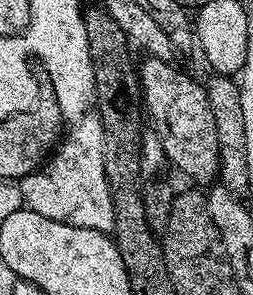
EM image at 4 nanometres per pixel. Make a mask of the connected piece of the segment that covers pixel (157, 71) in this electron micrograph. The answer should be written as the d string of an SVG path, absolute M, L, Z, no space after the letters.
M149 57L143 58L143 63L140 63L140 95L144 100L144 111L148 116L148 123L152 126L153 134L157 135L160 145L164 149L166 158L168 160L169 166L179 167L184 174L190 179L195 179L198 183L206 183L205 185L210 185L218 179L218 158L220 157L220 149L218 148L218 142L216 141L216 121L212 117L212 105L208 105L208 93L206 92L205 86L201 82L197 83L190 75L185 75L182 71L177 71L176 68L170 67L171 65L167 60L164 59L151 59Z

